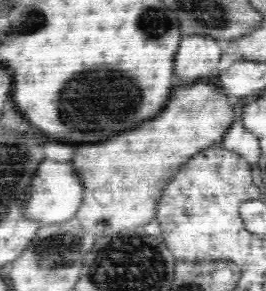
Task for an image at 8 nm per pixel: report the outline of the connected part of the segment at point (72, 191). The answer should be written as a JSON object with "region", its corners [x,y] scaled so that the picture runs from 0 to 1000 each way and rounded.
{"region":[[[177,491],[177,533],[147,564],[128,629],[113,649],[113,684],[94,704],[94,732],[143,759],[150,773],[237,766],[289,732],[312,684],[312,632],[256,546],[252,498]]]}

